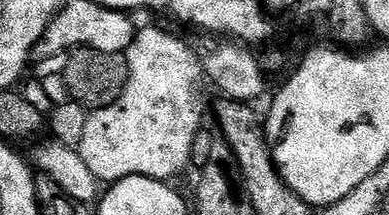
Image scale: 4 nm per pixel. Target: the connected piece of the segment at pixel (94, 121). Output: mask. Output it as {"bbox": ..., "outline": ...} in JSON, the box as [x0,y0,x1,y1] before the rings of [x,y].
{"bbox":[79,27,205,185],"outline":[[[147,27],[135,35],[135,40],[125,48],[129,65],[129,81],[121,97],[113,105],[88,114],[85,137],[79,146],[79,156],[93,169],[104,184],[110,185],[125,177],[140,175],[160,181],[171,181],[174,175],[188,170],[191,162],[193,137],[204,126],[203,107],[199,104],[199,78],[205,72],[200,56],[194,55],[181,40],[159,27]]]}

